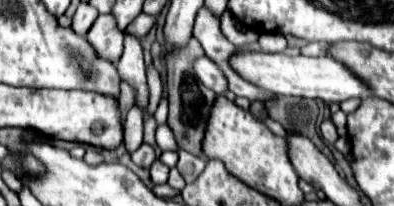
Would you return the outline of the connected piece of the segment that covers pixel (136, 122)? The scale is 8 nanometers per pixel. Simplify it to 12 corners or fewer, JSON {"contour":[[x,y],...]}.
{"contour":[[131,106],[125,120],[125,146],[143,144],[143,112]]}

